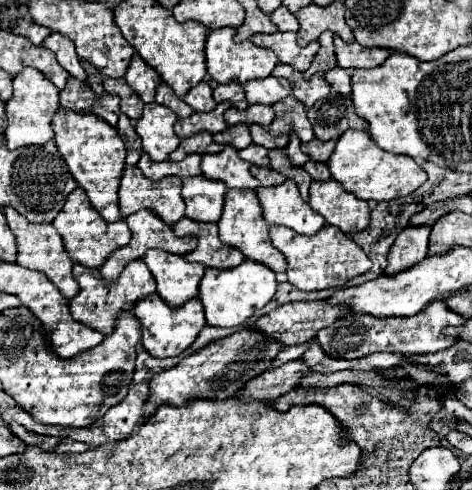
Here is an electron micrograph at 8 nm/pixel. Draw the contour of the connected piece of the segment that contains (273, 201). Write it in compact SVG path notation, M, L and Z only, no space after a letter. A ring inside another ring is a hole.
M290 179L274 187L258 187L256 195L270 225L284 225L302 235L312 235L326 225L322 215L312 211L300 197L296 183Z

